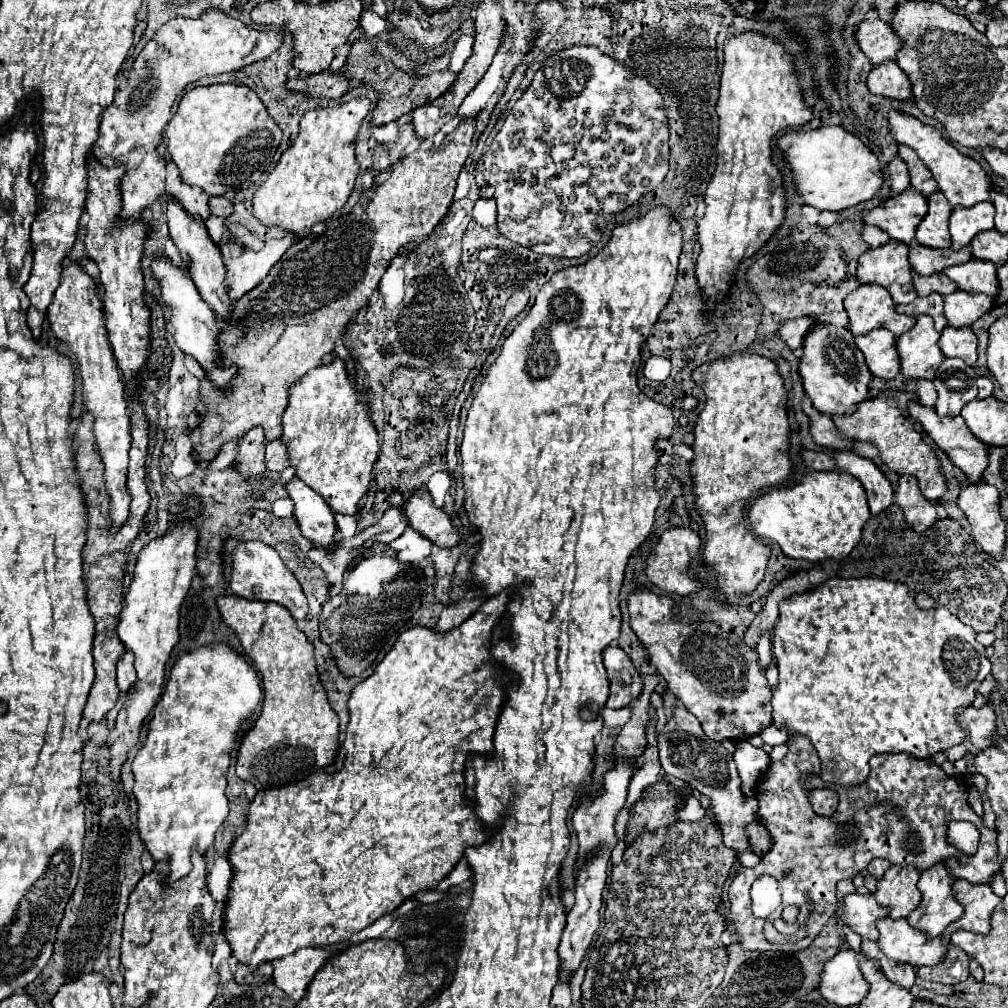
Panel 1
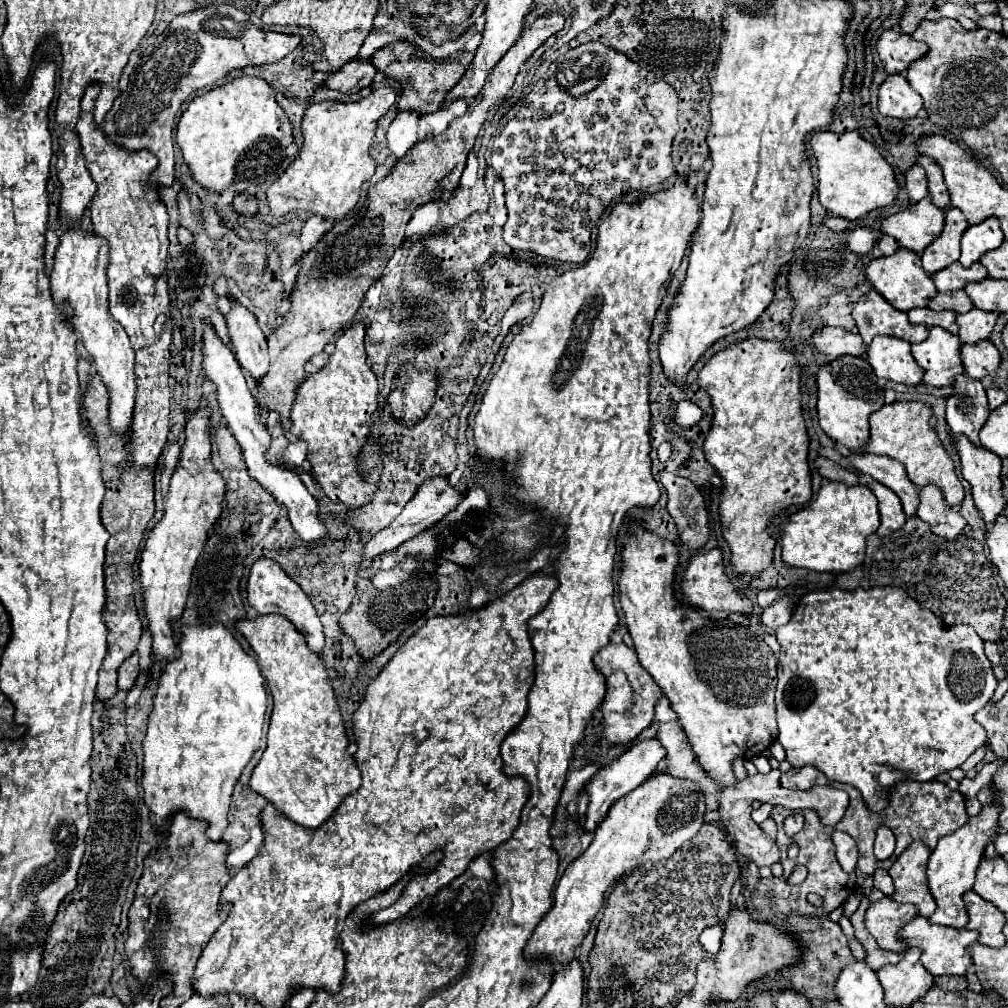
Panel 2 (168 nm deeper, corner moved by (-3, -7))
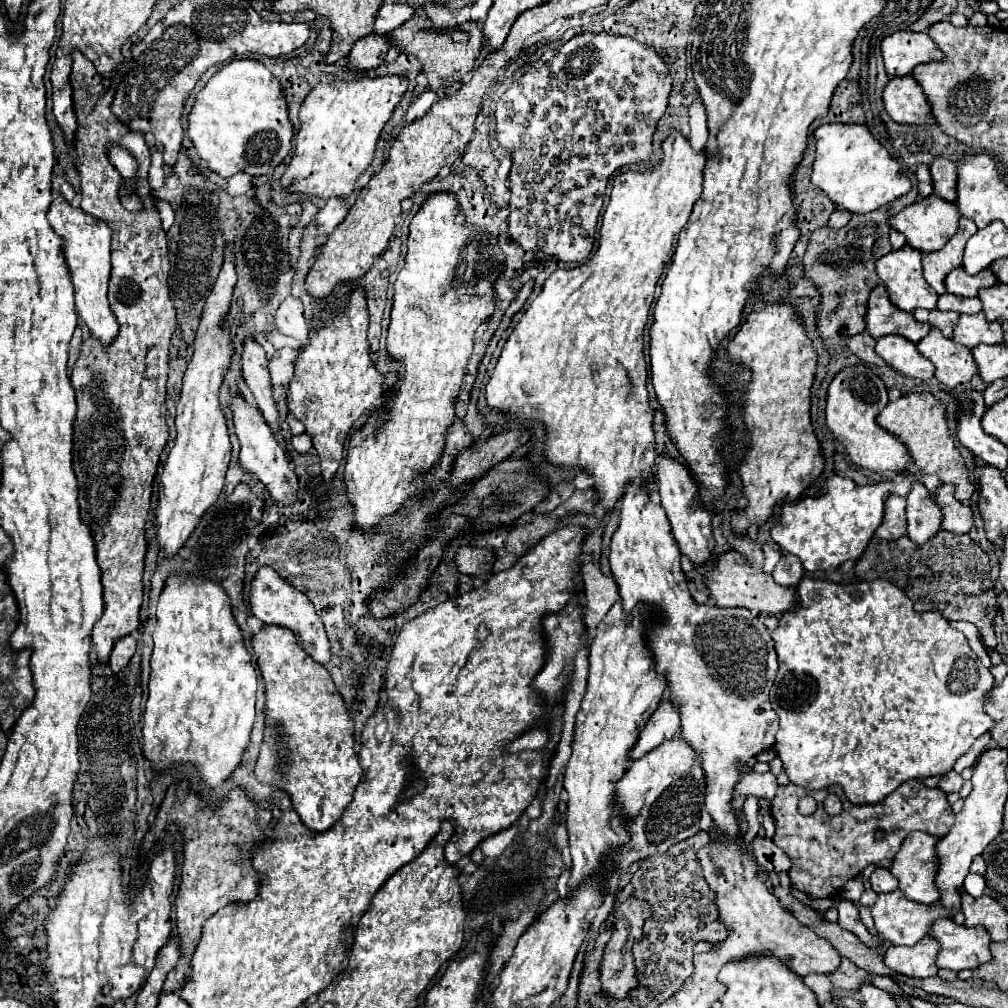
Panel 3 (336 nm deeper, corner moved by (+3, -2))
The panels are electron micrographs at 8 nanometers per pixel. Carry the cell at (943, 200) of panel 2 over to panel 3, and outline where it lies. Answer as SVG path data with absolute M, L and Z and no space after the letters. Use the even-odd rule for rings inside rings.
M936 158L930 164L932 180L934 180L934 194L940 198L954 202L956 200L956 164L944 158Z

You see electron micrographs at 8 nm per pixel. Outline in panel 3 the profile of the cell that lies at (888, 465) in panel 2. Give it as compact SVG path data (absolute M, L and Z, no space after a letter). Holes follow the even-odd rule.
M914 484L912 492L908 494L908 538L922 546L930 538L934 538L942 530L942 510L928 498L928 492L922 484Z

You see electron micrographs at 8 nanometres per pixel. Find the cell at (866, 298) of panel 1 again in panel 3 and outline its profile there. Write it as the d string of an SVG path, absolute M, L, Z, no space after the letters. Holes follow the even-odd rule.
M882 282L870 294L866 326L868 326L870 336L874 336L874 338L888 336L888 334L900 334L914 344L918 344L932 328L926 322L914 320L912 312L904 312L904 310L896 308L890 302L886 286Z

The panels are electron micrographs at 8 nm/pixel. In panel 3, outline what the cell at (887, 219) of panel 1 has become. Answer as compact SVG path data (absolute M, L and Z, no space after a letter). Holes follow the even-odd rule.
M930 194L928 198L914 202L912 206L904 208L894 218L890 218L890 226L896 228L898 232L902 232L906 236L908 244L914 246L916 250L938 252L940 248L946 246L946 240L950 240L950 236L954 236L954 232L958 230L958 220L960 220L960 212L958 212L956 204L946 202L936 194Z

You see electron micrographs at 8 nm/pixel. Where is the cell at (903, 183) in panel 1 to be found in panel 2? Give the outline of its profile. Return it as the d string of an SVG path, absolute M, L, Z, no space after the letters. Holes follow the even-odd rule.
M912 165L906 171L906 191L910 195L910 201L914 201L914 203L928 195L928 185L926 185L924 169L920 169L918 165Z

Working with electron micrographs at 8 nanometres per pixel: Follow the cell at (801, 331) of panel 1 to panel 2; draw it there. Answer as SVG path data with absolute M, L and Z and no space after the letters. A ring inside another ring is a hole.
M824 327L812 335L812 347L822 355L864 355L866 347L860 335L852 335L840 327Z

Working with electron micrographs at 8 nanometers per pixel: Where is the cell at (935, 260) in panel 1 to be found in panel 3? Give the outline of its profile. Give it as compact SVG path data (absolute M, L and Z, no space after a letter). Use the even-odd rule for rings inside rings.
M956 268L946 276L946 290L950 294L958 294L966 298L974 298L978 296L978 290L990 288L996 284L998 284L998 278L994 276L992 270L984 270L976 276L970 276L964 272L964 268Z

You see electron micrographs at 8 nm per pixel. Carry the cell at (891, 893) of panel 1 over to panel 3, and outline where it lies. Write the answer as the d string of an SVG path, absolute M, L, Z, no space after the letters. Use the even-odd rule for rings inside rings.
M910 832L898 850L890 872L898 878L900 890L920 904L934 904L940 900L938 886L934 884L938 860L934 856L934 842L940 836L926 832Z

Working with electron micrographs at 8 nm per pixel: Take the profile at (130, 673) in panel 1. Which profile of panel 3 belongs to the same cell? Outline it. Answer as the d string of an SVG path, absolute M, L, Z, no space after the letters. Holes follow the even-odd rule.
M132 634L116 640L116 644L110 652L110 658L108 658L108 666L112 668L112 672L120 672L134 656L134 650L136 650L136 638Z

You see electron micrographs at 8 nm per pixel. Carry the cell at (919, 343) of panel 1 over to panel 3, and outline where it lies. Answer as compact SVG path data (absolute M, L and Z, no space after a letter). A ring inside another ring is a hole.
M932 328L930 334L916 344L916 348L936 366L936 378L950 388L978 376L978 366L974 364L974 356L970 356L972 350L944 338L938 328Z

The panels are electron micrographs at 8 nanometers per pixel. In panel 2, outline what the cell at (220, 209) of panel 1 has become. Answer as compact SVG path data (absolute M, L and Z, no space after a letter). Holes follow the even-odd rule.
M238 193L232 201L232 209L238 213L238 215L253 216L256 214L256 199L254 197L248 197L246 193Z

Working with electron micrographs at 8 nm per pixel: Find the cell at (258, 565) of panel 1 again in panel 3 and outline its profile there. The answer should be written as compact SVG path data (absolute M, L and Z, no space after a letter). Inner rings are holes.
M262 566L254 580L252 580L252 588L250 588L250 604L252 604L252 614L262 620L268 626L282 626L288 628L296 634L296 640L300 642L300 646L320 664L326 664L330 660L330 642L326 638L324 632L324 624L318 618L318 614L314 612L314 606L310 604L310 600L306 600L306 596L302 596L302 592L298 592L294 586L290 586L286 580L282 580L278 576L276 570Z

